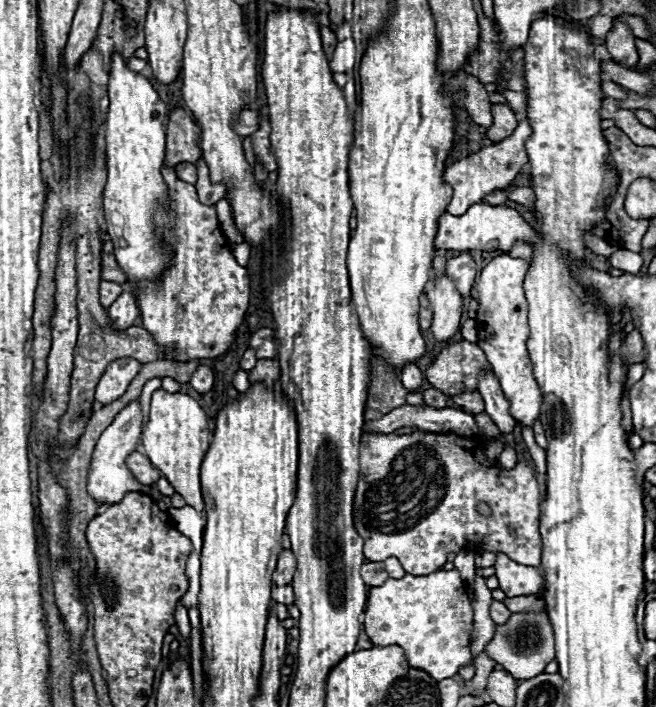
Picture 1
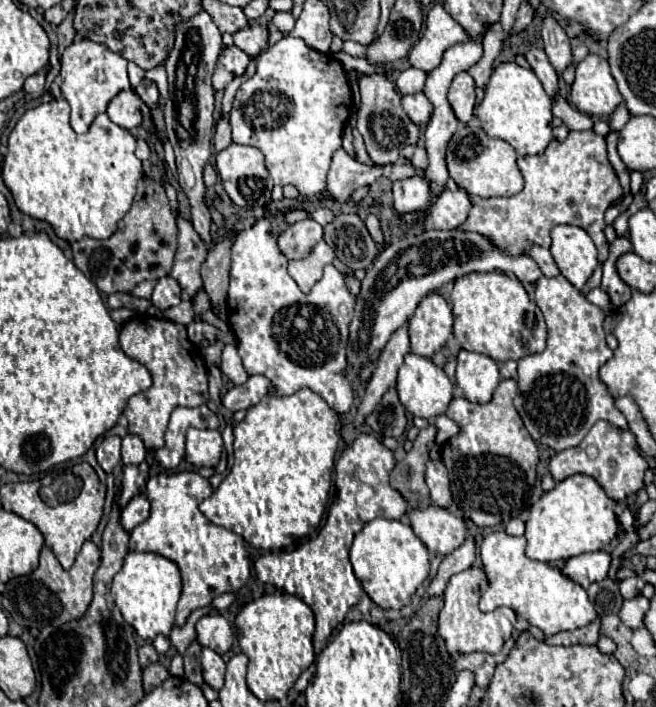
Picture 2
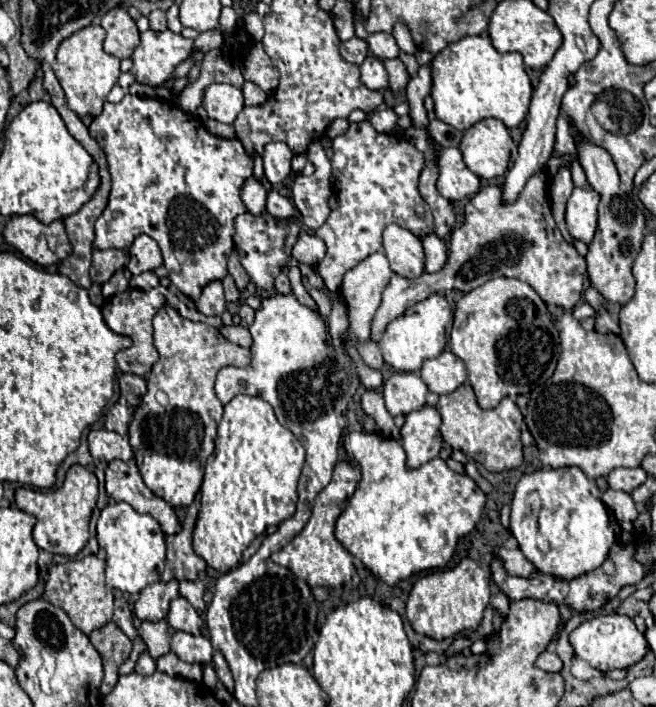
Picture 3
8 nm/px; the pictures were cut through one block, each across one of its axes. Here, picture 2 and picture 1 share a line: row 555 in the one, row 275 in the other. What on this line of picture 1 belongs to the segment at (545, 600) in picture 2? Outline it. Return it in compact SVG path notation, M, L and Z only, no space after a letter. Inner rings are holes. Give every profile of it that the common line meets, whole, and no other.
M508 254L492 258L480 274L478 282L478 346L484 350L492 370L496 372L504 394L510 400L510 412L522 426L532 426L540 416L542 392L538 382L532 376L532 362L528 356L526 340L530 338L528 318L526 318L526 296L524 296L524 278L528 272L528 260L510 258Z

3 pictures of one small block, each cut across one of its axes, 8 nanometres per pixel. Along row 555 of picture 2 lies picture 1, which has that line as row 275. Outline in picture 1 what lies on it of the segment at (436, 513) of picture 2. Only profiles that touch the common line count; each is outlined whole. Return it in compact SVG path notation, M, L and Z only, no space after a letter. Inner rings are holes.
M442 274L434 278L434 288L426 292L432 308L432 334L440 342L450 342L454 334L460 330L460 318L464 310L464 296L456 290L456 284L450 276Z

